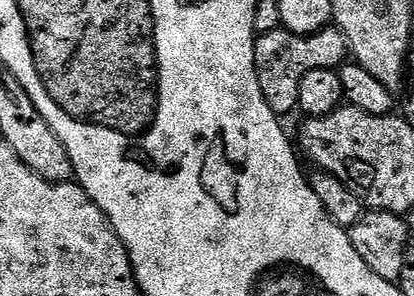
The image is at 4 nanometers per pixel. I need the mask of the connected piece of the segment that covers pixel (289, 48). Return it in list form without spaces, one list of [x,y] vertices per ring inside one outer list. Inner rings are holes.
[[[282,28],[260,35],[255,44],[255,72],[259,76],[259,88],[263,88],[263,100],[267,100],[278,116],[296,111],[303,76],[315,72],[315,68],[331,70],[340,67],[348,54],[349,46],[336,28],[326,28],[314,34],[293,34]]]

